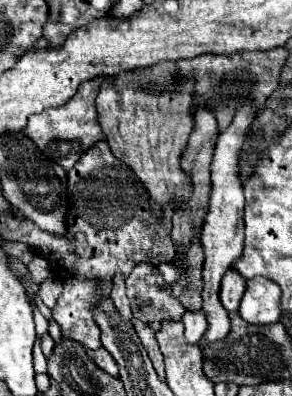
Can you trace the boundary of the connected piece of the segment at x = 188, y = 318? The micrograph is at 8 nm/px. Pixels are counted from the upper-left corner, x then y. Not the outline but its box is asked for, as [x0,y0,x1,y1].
[183,309,207,343]

